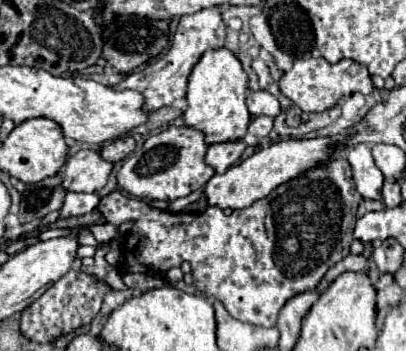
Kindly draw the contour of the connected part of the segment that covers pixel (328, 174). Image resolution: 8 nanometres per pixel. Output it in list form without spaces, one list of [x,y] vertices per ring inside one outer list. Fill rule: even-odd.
[[[332,155],[326,163],[320,163],[300,177],[294,177],[282,185],[278,185],[268,197],[258,199],[248,209],[232,211],[228,217],[218,207],[208,207],[204,213],[170,213],[148,207],[146,201],[122,195],[114,191],[102,197],[98,209],[106,217],[106,221],[130,221],[134,219],[134,227],[130,229],[124,241],[124,263],[122,271],[134,273],[150,273],[160,275],[172,267],[180,267],[182,261],[192,265],[194,287],[206,295],[220,301],[226,311],[244,323],[272,327],[276,325],[278,311],[282,305],[294,297],[296,293],[314,289],[326,271],[342,261],[350,253],[352,229],[356,223],[356,209],[362,201],[362,195],[354,189],[354,179],[350,171],[350,163],[342,155]]]

